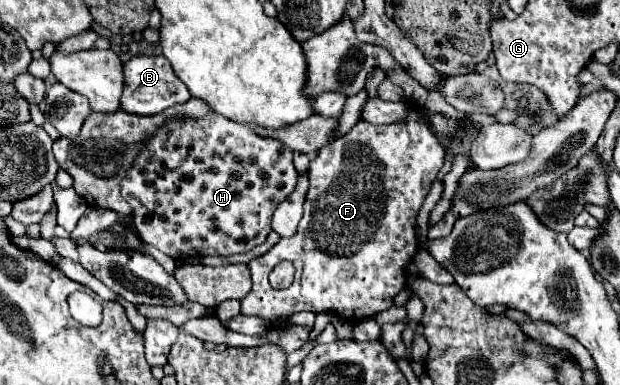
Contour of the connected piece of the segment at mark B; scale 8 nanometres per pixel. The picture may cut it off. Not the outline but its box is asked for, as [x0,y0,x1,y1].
[121,54,191,116]

